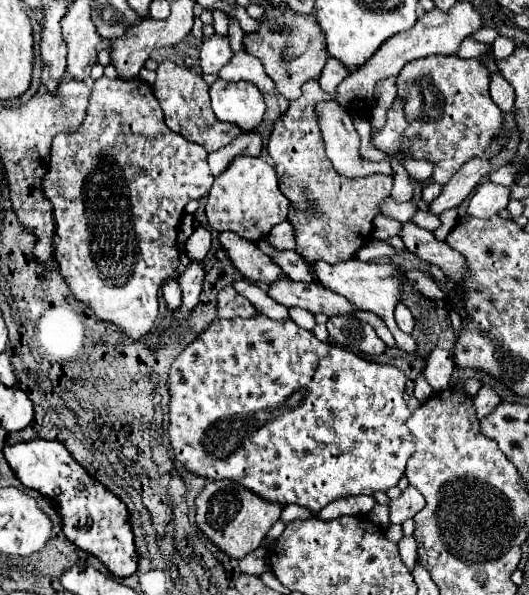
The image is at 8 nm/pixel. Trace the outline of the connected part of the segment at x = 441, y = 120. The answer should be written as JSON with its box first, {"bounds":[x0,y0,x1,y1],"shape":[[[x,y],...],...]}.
{"bounds":[397,55,503,185],"shape":[[[429,55],[423,59],[411,61],[401,69],[401,73],[397,77],[397,89],[399,89],[399,95],[405,97],[405,101],[407,101],[405,117],[407,117],[409,127],[405,129],[405,135],[421,137],[421,141],[413,143],[409,157],[433,161],[435,163],[433,179],[439,185],[445,185],[459,171],[459,167],[465,161],[469,161],[471,157],[493,157],[495,153],[499,153],[503,143],[493,141],[493,139],[501,129],[503,115],[501,115],[501,109],[493,103],[493,99],[489,95],[489,71],[485,71],[485,67],[481,67],[479,59],[461,59],[455,55],[449,55],[449,57]]]}

